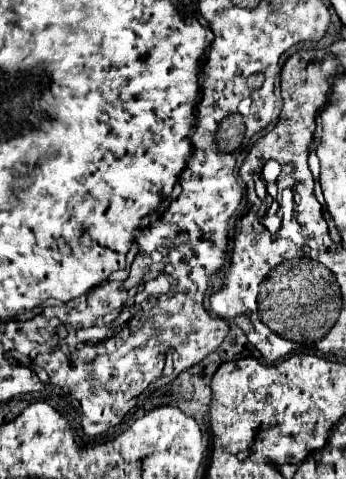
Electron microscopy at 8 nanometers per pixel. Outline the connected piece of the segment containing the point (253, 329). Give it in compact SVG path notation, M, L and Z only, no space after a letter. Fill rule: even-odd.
M286 188L281 193L280 210L282 213L282 226L278 237L269 234L263 224L261 218L265 214L265 204L261 206L253 206L249 210L249 214L253 212L253 216L243 216L241 220L241 230L235 234L235 242L233 242L233 250L231 250L231 260L229 260L229 270L225 274L225 282L223 288L211 294L211 310L225 320L233 320L239 328L243 328L243 332L247 334L249 342L261 352L263 360L267 362L275 362L283 356L287 356L287 340L283 340L279 334L275 334L271 328L267 328L261 318L259 318L259 308L257 308L257 294L259 294L259 284L263 282L263 278L267 276L267 272L271 268L275 268L279 262L297 258L297 256L305 256L303 246L307 244L307 230L301 228L299 220L295 220L295 198L293 198L293 190Z

